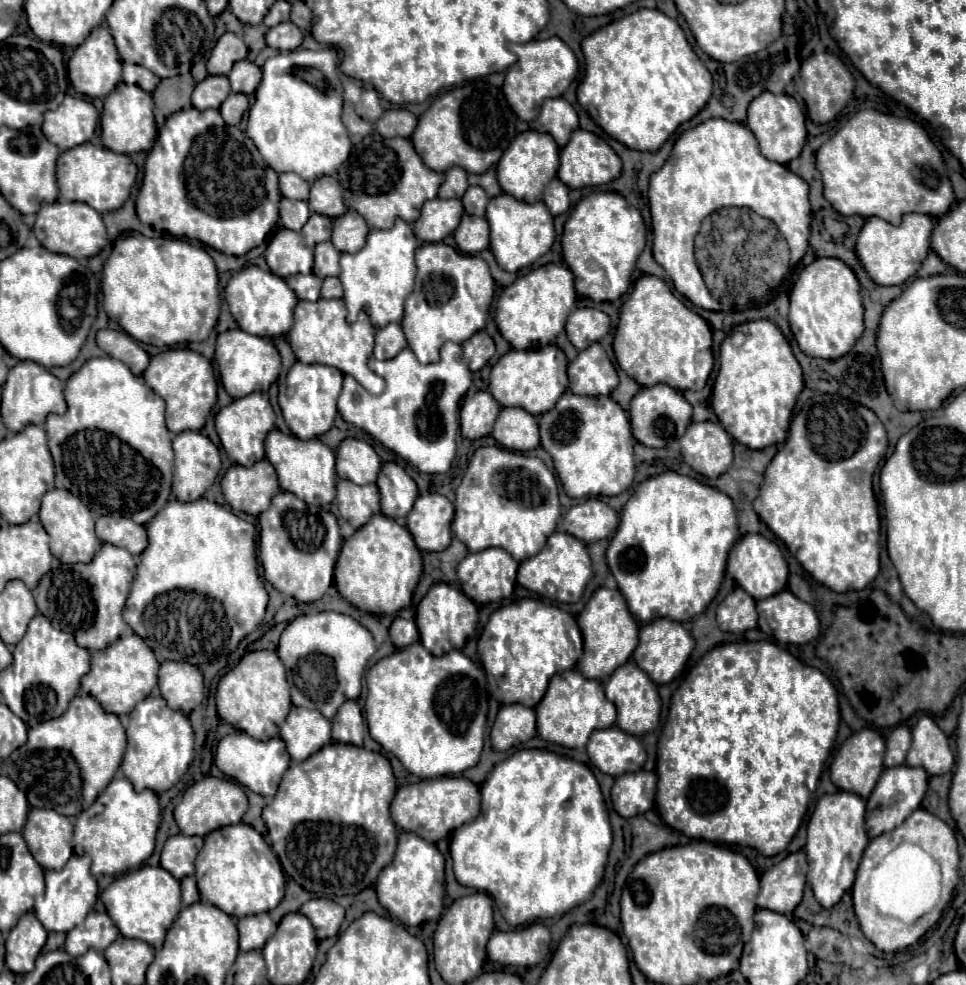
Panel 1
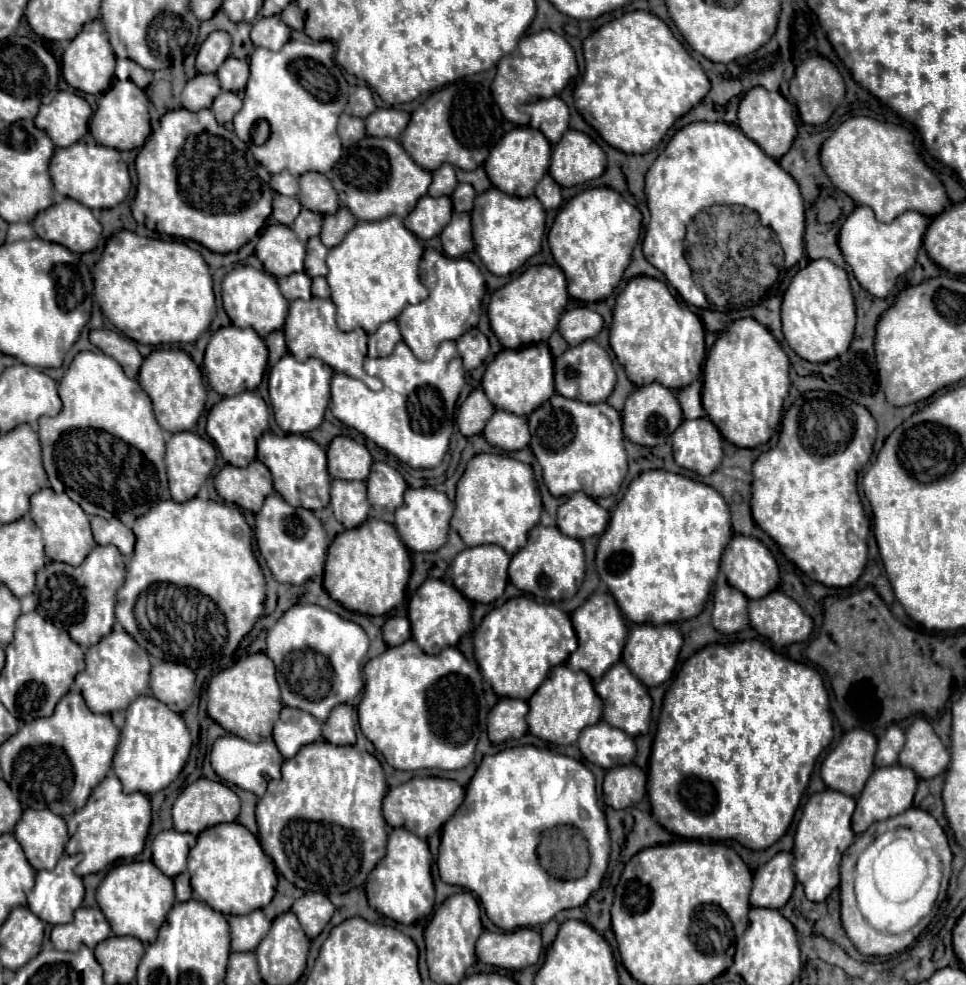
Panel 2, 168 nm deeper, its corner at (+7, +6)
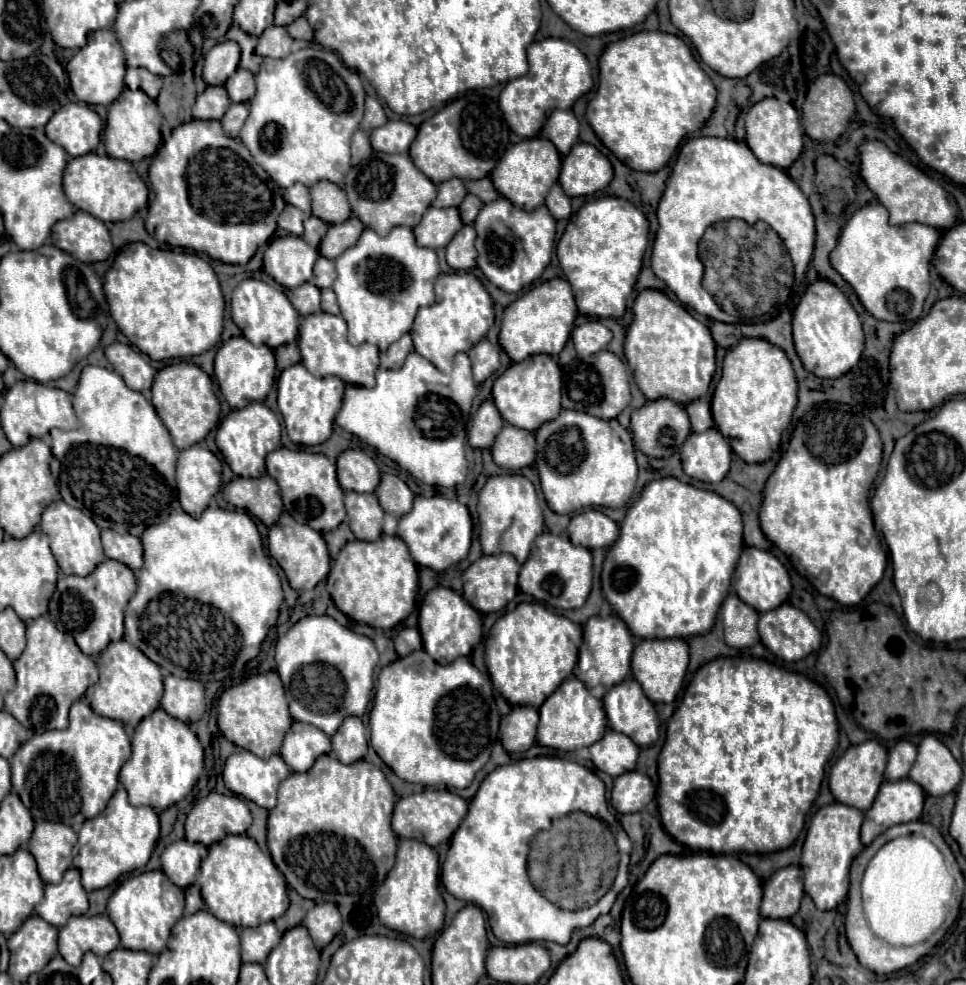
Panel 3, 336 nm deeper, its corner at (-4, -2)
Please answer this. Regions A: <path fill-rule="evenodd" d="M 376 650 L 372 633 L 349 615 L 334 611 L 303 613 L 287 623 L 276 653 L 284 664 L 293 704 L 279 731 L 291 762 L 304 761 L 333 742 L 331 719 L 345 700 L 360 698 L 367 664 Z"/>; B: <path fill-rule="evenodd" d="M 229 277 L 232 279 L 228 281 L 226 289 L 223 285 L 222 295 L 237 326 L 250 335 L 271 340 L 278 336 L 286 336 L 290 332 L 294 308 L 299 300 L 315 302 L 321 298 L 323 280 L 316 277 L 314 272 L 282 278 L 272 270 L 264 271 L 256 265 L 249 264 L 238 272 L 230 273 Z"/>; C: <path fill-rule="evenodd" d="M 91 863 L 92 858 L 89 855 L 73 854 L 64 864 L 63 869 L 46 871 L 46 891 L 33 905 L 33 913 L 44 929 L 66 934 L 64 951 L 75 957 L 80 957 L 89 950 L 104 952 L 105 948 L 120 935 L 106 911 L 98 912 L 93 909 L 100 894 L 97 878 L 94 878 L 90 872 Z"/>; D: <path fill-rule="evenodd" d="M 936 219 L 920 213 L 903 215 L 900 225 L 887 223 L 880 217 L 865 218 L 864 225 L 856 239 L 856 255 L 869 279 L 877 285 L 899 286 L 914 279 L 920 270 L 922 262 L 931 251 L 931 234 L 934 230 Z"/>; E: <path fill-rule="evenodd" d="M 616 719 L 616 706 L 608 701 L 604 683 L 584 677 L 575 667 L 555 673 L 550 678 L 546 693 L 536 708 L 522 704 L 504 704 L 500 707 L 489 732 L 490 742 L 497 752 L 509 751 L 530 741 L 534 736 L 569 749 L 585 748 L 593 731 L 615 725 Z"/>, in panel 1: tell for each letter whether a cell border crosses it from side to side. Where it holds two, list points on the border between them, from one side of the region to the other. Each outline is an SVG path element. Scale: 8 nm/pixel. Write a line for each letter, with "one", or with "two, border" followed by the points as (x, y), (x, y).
A: two, border (293, 706), (304, 706), (309, 709), (318, 710), (330, 720)
B: two, border (285, 278), (286, 284), (297, 296), (298, 300)
C: two, border (93, 909), (80, 924), (77, 924), (65, 933)
D: one
E: two, border (535, 708), (535, 729), (537, 735)

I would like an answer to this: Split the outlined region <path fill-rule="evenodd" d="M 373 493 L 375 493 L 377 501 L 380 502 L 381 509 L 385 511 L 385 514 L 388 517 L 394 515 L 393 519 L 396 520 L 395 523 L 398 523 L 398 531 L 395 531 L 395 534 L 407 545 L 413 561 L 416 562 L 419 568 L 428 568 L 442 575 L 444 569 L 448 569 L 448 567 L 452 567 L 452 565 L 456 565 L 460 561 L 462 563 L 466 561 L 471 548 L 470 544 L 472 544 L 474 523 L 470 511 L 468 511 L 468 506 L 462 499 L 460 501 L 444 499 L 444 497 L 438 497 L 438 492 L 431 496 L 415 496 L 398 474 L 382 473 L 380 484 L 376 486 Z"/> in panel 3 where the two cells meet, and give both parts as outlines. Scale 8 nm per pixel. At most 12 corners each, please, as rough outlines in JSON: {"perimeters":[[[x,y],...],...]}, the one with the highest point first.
{"perimeters":[[[381,474],[373,492],[394,520],[412,509],[414,493],[398,474]],[[415,496],[395,534],[419,568],[466,561],[474,523],[462,499]]]}

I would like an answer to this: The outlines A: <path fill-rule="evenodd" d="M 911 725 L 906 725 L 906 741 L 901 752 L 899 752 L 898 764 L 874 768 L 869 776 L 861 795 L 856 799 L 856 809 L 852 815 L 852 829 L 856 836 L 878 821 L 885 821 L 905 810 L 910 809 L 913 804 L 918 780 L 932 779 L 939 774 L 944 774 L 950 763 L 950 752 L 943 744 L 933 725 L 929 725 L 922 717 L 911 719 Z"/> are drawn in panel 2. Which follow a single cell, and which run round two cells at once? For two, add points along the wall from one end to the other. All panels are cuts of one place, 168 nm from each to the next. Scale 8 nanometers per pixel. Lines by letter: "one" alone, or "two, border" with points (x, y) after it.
A: two, border (898, 764), (907, 765), (919, 778)

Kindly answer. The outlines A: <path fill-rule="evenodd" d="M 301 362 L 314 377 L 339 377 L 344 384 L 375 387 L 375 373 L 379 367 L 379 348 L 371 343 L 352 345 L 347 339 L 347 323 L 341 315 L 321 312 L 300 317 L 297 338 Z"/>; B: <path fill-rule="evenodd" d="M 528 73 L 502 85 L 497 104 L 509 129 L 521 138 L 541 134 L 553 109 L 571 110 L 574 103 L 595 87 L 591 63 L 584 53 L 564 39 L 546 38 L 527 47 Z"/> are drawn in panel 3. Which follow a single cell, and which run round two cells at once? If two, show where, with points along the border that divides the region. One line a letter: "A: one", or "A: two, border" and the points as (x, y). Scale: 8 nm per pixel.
A: one
B: one

